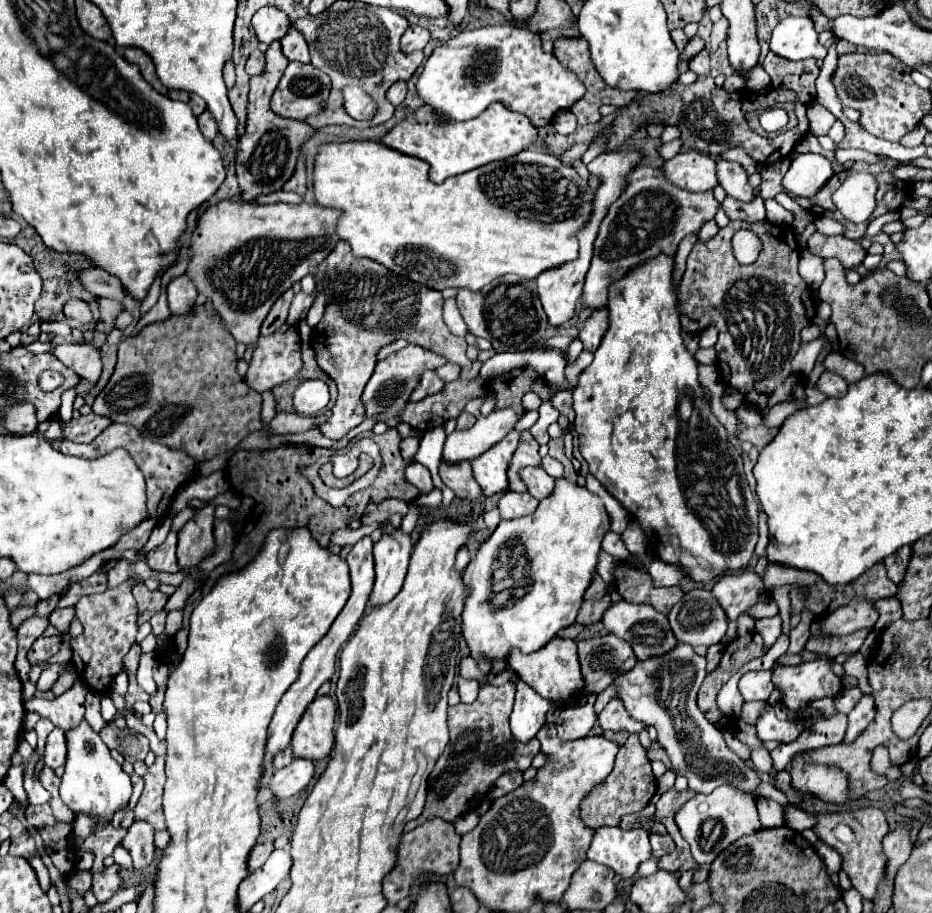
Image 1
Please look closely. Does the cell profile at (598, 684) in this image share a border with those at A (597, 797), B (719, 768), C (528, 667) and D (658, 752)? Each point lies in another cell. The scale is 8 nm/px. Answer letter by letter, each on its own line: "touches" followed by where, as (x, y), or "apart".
A: apart
B: touches (625, 671)
C: touches (579, 666)
D: apart

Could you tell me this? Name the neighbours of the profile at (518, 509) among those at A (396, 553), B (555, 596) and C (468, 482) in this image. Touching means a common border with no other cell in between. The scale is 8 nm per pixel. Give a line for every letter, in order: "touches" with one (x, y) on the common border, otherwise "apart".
A: apart
B: touches (522, 516)
C: apart

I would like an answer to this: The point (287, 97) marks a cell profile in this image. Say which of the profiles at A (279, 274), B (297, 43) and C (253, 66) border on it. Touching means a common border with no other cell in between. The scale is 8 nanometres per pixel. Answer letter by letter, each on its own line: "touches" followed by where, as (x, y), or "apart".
A: apart
B: touches (300, 61)
C: apart

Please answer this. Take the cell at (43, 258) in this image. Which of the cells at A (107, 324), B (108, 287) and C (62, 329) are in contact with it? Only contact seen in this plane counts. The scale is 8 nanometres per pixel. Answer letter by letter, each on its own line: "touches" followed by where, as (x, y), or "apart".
A: touches (98, 309)
B: touches (84, 284)
C: touches (52, 320)

